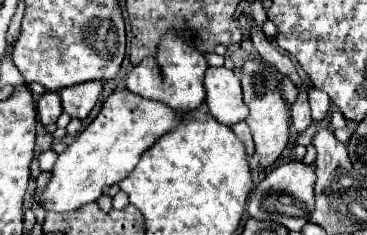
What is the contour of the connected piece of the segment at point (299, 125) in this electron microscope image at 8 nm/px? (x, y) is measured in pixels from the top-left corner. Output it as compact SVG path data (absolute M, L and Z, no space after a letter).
M301 83L297 87L299 95L297 95L295 103L291 105L291 121L293 121L293 129L297 133L301 133L313 121L311 119L311 111L309 111L309 103L307 103L307 89L309 89L309 85Z

